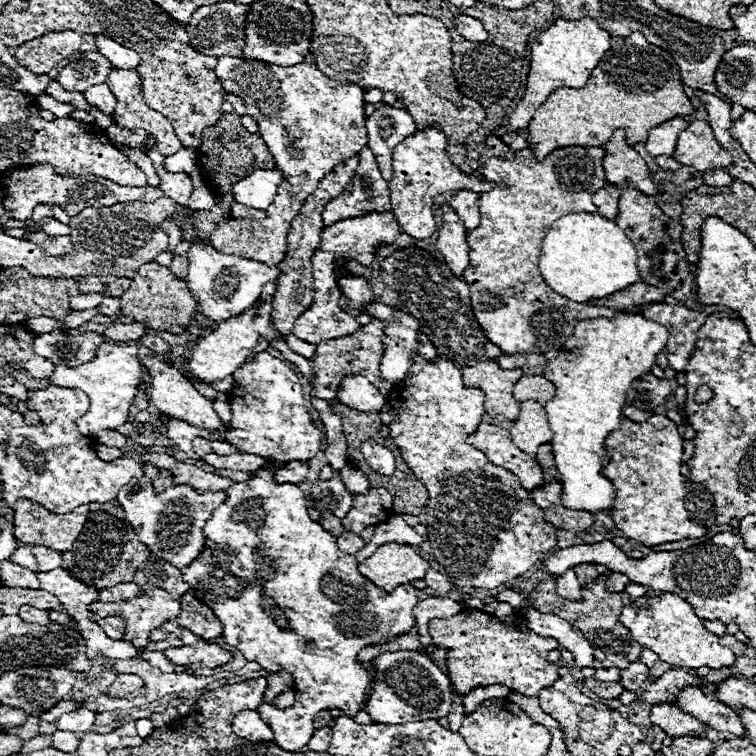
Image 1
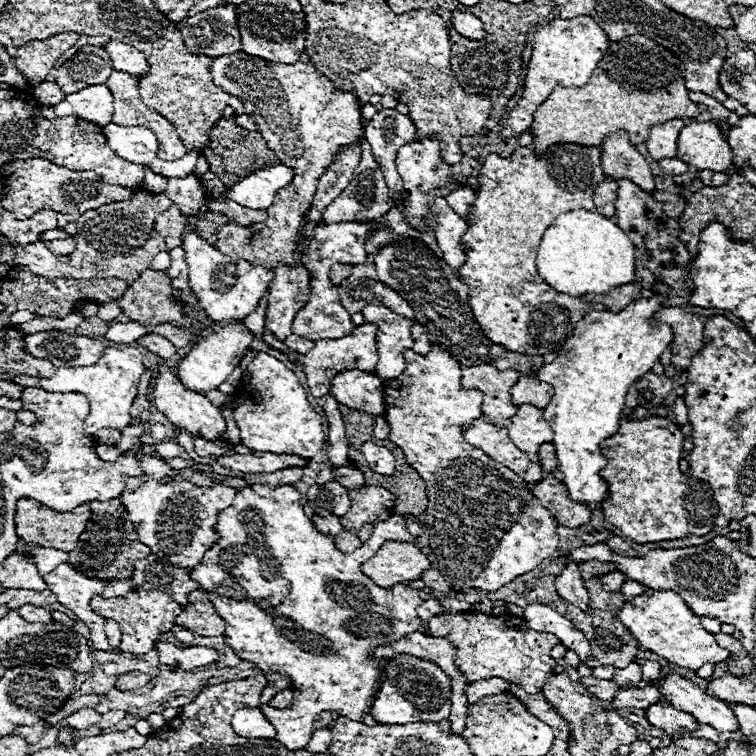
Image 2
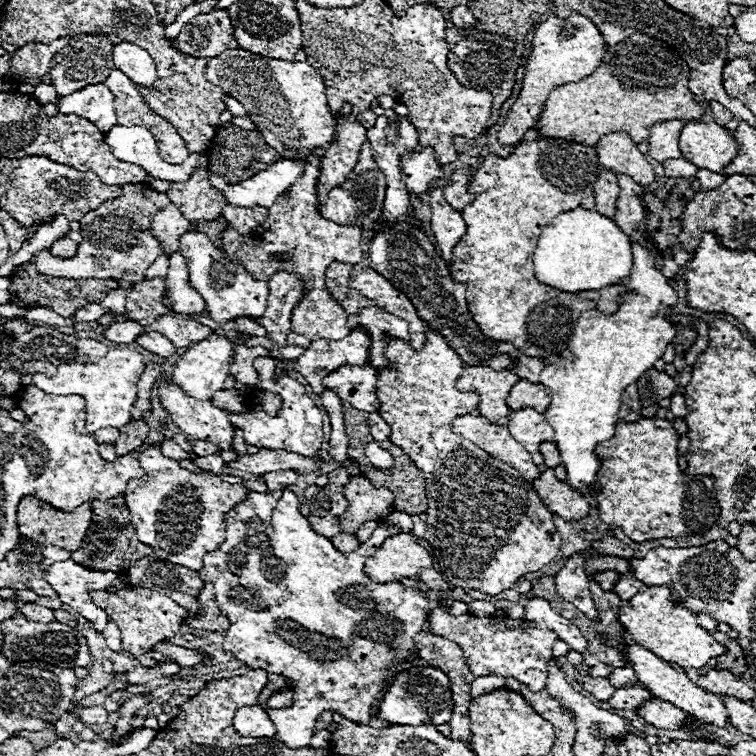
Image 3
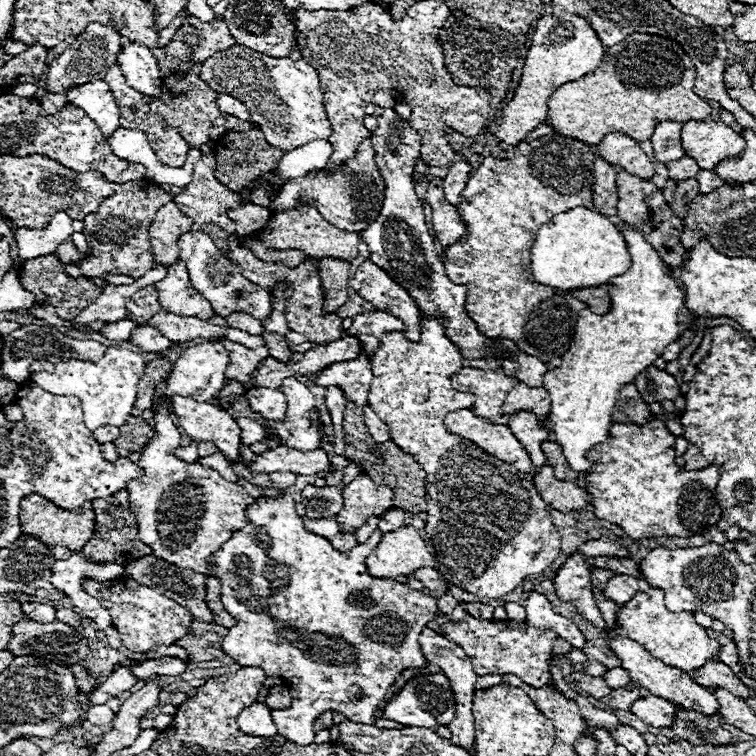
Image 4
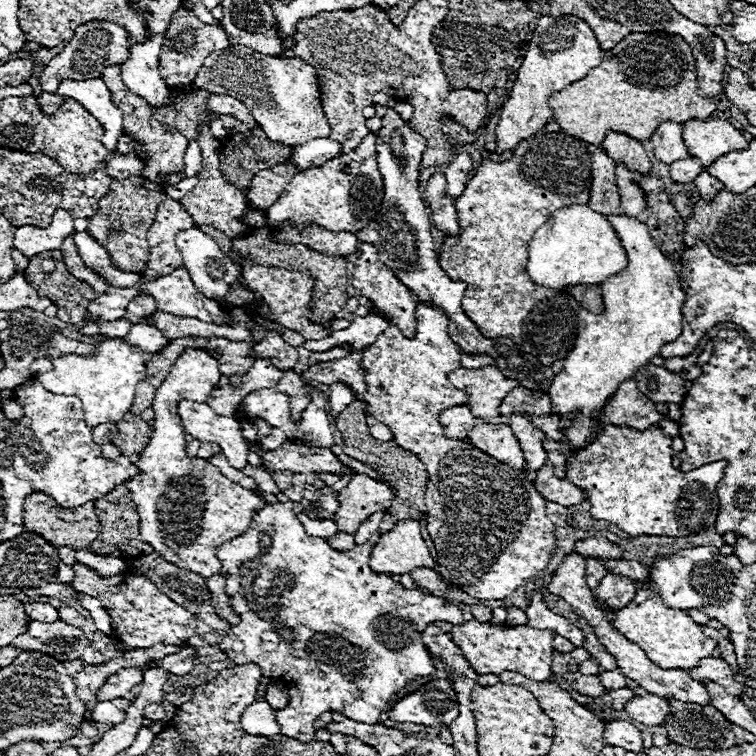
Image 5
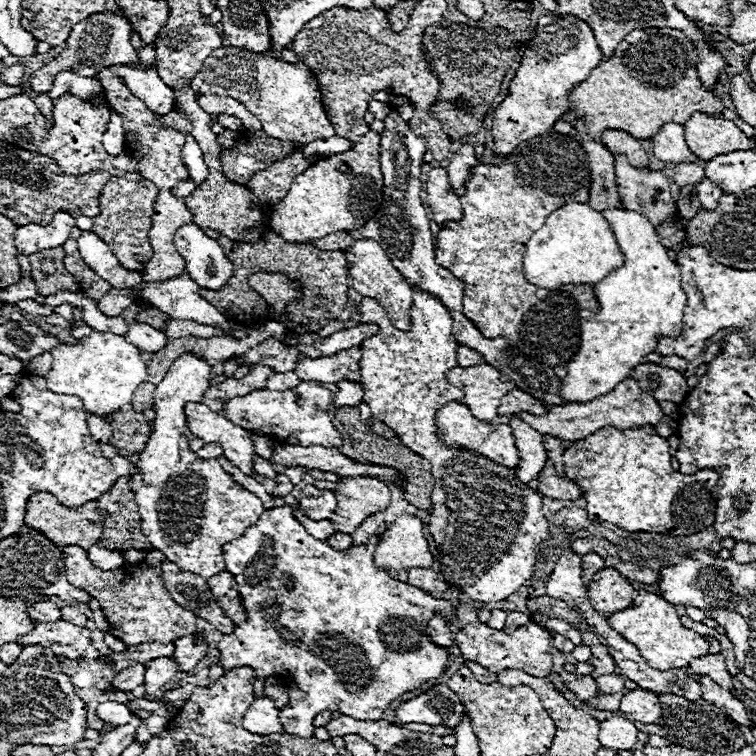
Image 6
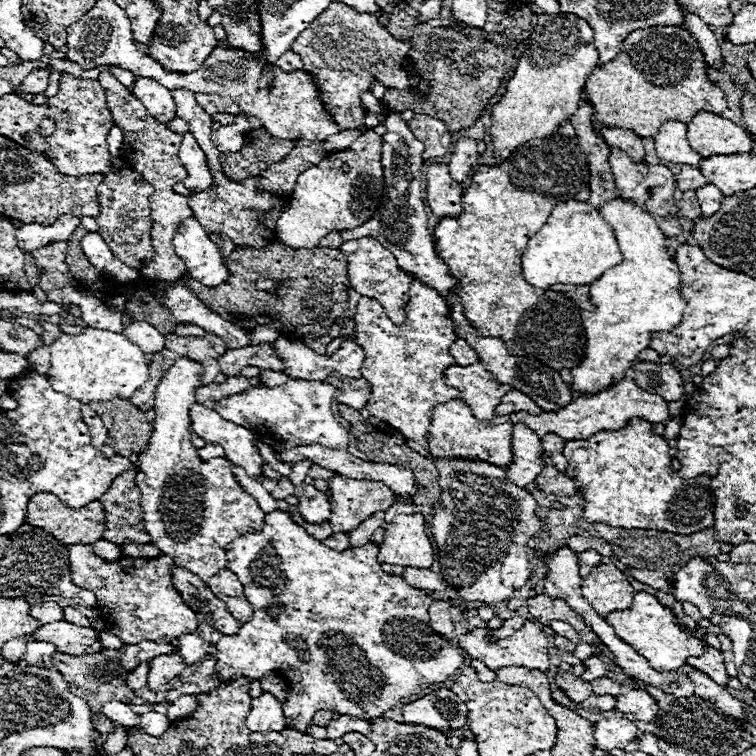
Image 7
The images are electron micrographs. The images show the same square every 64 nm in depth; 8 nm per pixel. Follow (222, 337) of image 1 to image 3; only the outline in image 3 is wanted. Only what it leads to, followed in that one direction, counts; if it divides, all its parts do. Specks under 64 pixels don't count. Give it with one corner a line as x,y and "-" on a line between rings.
210,334
206,340
196,342
192,348
188,348
180,360
174,366
172,372
172,380
190,396
194,398
212,398
214,392
222,390
224,380
230,374
230,364
232,364
232,354
234,354
234,346
242,344
242,338
228,338
224,334

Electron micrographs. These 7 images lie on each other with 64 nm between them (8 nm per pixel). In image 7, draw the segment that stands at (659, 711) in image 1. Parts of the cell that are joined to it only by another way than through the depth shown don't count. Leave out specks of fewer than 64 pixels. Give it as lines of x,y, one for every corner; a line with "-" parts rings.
626,688
622,694
618,694
616,710
624,714
636,714
636,720
652,722
658,714
658,706
654,698
646,690
630,690

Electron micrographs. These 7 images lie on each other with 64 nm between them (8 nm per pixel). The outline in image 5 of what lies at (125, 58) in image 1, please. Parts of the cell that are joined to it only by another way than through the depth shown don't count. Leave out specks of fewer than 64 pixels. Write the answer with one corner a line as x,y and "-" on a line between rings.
156,34
150,42
130,46
128,58
120,64
124,84
140,94
150,106
164,106
168,100
168,86
158,74
158,56
166,34

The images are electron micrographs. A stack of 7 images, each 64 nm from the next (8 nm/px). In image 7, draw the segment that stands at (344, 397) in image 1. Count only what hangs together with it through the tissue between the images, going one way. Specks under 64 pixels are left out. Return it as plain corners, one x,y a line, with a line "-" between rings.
278,338
274,342
280,358
286,362
286,374
292,378
320,380
328,378
360,378
360,368
364,360
364,350
352,342
342,342
342,348
332,356
314,354
302,342
292,342
288,338

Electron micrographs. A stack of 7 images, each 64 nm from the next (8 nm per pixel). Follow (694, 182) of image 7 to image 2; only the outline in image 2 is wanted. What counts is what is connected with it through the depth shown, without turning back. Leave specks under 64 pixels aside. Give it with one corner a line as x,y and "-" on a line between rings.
662,158
662,160
658,160
658,164
660,164
660,168
662,168
664,174
672,174
672,176
690,170
690,166
684,164
684,162
678,160
678,158

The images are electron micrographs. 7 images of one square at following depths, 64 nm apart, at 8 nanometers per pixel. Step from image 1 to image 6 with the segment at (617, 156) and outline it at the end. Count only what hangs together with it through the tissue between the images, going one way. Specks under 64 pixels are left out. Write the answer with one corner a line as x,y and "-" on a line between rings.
606,130
602,134
604,146
608,146
608,152
612,154
624,154
632,166
648,166
648,156
646,150
642,148
640,140
630,136
628,132
622,130

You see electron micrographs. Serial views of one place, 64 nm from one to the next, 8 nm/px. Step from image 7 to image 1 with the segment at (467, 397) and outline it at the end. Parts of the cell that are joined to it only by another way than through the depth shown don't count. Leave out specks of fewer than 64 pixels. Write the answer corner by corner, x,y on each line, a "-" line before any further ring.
484,360
476,366
462,370
464,384
484,390
484,410
498,422
514,422
520,414
520,402
514,398
512,388
522,376
520,370
502,370
494,360

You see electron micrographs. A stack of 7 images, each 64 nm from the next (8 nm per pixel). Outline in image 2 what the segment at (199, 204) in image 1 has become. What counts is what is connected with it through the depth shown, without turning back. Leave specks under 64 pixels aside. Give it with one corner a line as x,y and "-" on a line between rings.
213,200
210,203
210,209
224,212
226,218
230,222
236,222
236,224
254,224
254,222
266,220
266,210
252,210
252,208
240,206
232,200

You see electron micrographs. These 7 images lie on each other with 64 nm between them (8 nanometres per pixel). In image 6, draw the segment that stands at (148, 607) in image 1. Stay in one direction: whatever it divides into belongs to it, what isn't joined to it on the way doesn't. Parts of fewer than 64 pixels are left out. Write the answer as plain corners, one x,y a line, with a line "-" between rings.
64,546
64,562
68,570
68,582
100,602
100,608
110,624
110,634
122,640
126,646
140,642
176,642
178,638
192,636
196,632
196,616
176,604
166,592
160,580
160,566
148,568
146,564
126,562
114,572
102,572
86,558
86,550
80,546

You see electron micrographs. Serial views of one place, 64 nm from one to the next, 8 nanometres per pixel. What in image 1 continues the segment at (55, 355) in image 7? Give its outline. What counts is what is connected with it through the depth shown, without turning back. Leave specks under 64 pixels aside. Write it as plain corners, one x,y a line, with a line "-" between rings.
102,342
96,348
94,360
80,366
54,366
54,374
50,376
52,384
64,384
68,388
80,388
90,396
90,410
82,414
76,424
80,434
94,438
102,430
114,430
128,418
128,408
132,406
134,394
138,390
140,378
144,374
144,366
138,356
136,346
118,346

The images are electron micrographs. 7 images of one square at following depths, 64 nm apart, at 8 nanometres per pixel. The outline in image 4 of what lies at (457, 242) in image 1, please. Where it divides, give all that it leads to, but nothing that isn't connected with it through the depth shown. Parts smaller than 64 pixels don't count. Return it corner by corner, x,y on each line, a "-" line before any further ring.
434,178
430,182
426,192
426,202
432,208
432,228
436,232
436,238
442,250
446,250
448,246
452,246
452,242
458,242
466,234
466,226
460,220
456,206
452,206
444,198
444,188
440,178

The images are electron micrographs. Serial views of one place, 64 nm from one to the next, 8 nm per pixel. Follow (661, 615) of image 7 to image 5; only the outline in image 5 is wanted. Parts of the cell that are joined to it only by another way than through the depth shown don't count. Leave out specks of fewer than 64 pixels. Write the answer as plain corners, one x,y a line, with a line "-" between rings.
638,590
634,600
614,614
612,626
620,630
628,640
636,642
646,656
662,668
692,670
700,666
702,658
712,656
718,646
716,640
702,634
700,624
696,624
684,610
674,610
662,604
662,598
654,590

